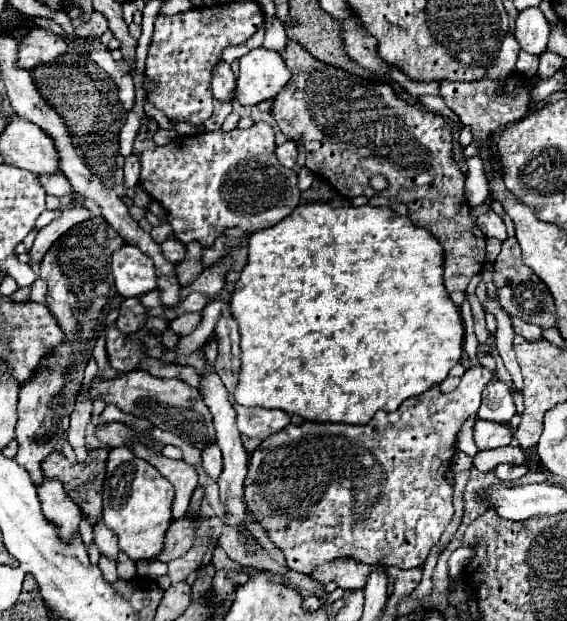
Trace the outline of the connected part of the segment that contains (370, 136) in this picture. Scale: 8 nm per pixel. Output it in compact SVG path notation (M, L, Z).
M288 40L288 46L286 46L280 54L282 54L286 66L290 68L292 78L290 78L290 82L278 92L278 96L274 98L272 114L274 114L274 118L276 118L278 126L280 126L280 130L282 130L290 140L292 140L292 138L298 138L298 136L304 136L306 168L308 168L310 172L318 174L318 176L328 178L328 182L330 182L330 184L338 190L338 194L344 196L344 198L356 198L356 196L362 196L362 194L372 196L372 190L370 190L370 186L368 186L368 180L370 180L372 176L376 176L376 174L386 176L388 188L382 190L378 196L384 196L384 198L388 198L388 200L398 200L398 202L402 202L402 204L408 206L408 216L410 216L412 224L414 224L414 226L420 226L420 228L426 228L426 230L442 244L442 248L444 248L444 286L446 286L446 290L448 290L448 292L466 290L470 278L472 278L476 272L480 272L480 268L482 268L482 264L484 264L484 260L486 260L486 250L484 250L484 246L486 246L486 236L478 230L478 226L476 226L476 224L470 220L470 216L468 216L470 206L468 206L468 202L466 202L466 198L464 198L464 174L460 172L460 168L458 168L456 162L452 160L452 130L450 130L448 122L446 122L440 114L432 114L432 112L426 112L426 110L422 110L422 108L416 108L416 106L404 102L402 98L398 98L398 96L394 94L392 86L386 84L386 82L364 80L364 78L358 78L358 76L348 74L348 72L344 72L344 70L338 70L338 68L334 68L334 66L328 66L328 64L324 64L324 62L318 62L316 58L312 58L312 56L310 56L298 42L294 42L294 40Z

